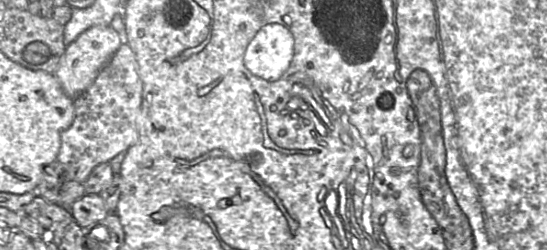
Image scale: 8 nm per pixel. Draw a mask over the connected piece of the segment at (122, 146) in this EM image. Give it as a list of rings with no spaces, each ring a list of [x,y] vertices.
[[[123,41],[109,62],[83,93],[74,100],[74,119],[69,128],[61,133],[61,147],[57,161],[64,167],[64,182],[61,187],[59,205],[70,210],[72,204],[85,195],[85,181],[99,164],[109,162],[113,157],[127,151],[138,138],[137,119],[142,103],[142,81],[135,55],[127,42]]]

